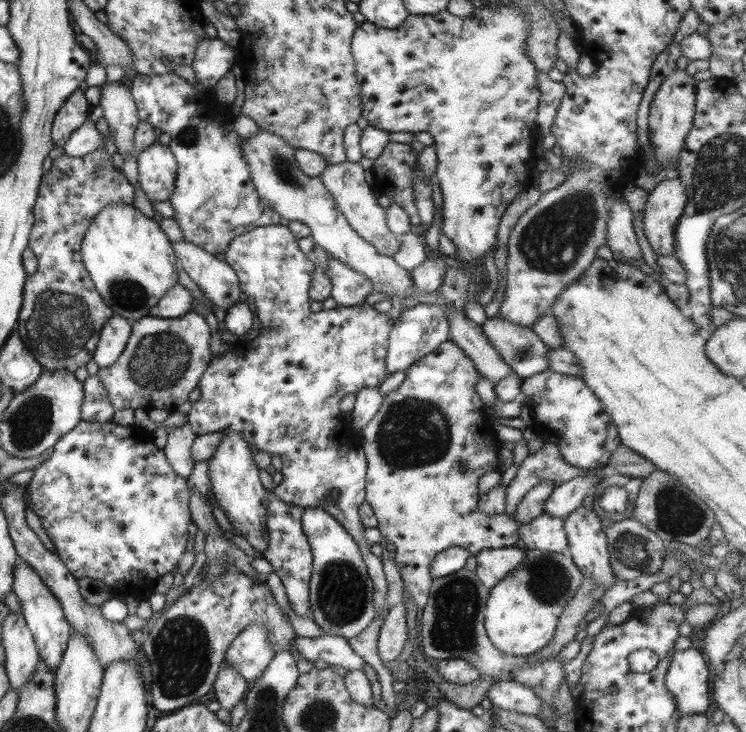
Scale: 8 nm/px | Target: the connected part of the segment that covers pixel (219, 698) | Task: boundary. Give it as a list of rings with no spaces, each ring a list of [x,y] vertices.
[[[221,662],[213,686],[215,701],[219,703],[219,709],[233,711],[233,707],[243,699],[243,694],[246,693],[249,685],[237,675],[235,669]]]

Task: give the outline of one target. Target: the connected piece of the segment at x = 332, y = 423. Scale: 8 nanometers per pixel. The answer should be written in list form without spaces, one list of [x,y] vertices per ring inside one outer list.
[[[270,225],[265,227],[258,227],[249,232],[244,232],[239,236],[231,239],[228,244],[228,249],[223,252],[225,262],[233,269],[239,280],[239,291],[241,294],[247,296],[247,300],[251,299],[256,305],[255,316],[258,317],[260,322],[260,331],[258,335],[251,340],[249,345],[245,348],[237,349],[233,352],[225,352],[219,356],[211,356],[207,370],[201,375],[198,382],[200,395],[198,400],[192,403],[190,411],[187,415],[186,425],[189,429],[196,434],[196,436],[207,434],[211,432],[221,432],[229,429],[239,434],[247,444],[255,444],[258,451],[275,454],[279,456],[282,462],[281,482],[274,489],[275,499],[282,500],[285,504],[295,505],[299,508],[322,508],[331,518],[334,518],[354,540],[354,543],[359,549],[362,561],[365,563],[368,577],[372,582],[372,600],[374,602],[374,609],[376,612],[375,617],[385,616],[386,609],[386,580],[384,577],[384,570],[382,569],[382,559],[371,553],[369,550],[371,545],[364,537],[364,526],[361,524],[358,508],[364,502],[364,486],[366,475],[366,458],[364,452],[361,450],[359,441],[354,441],[352,438],[353,430],[347,422],[341,419],[339,412],[339,401],[345,394],[357,394],[363,388],[378,388],[379,384],[386,378],[386,362],[385,357],[388,347],[388,334],[391,330],[393,320],[389,319],[389,314],[381,314],[377,312],[371,305],[363,302],[355,306],[340,307],[333,309],[321,309],[317,312],[309,310],[310,299],[308,296],[308,289],[312,278],[313,263],[310,257],[304,255],[297,244],[297,237],[289,231],[285,226]]]

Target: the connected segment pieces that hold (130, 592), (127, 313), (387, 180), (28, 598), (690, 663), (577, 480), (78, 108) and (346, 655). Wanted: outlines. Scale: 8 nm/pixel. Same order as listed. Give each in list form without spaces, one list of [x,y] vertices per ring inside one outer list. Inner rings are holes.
[[[80,421],[69,433],[59,438],[52,447],[51,455],[32,469],[33,477],[25,485],[25,490],[30,494],[30,506],[27,506],[27,508],[37,515],[41,526],[57,551],[58,558],[75,578],[87,577],[100,580],[103,584],[114,589],[116,595],[133,596],[141,601],[145,598],[146,592],[153,590],[159,576],[172,572],[173,566],[180,560],[184,548],[187,546],[187,526],[189,526],[191,519],[189,509],[187,509],[189,492],[187,491],[186,479],[174,473],[171,465],[166,461],[162,449],[153,445],[153,434],[138,427],[137,444],[135,444],[133,438],[129,438],[129,440],[127,438],[115,438],[111,432],[103,432],[99,423]]]
[[[109,204],[109,207],[105,207],[102,212],[95,215],[95,219],[89,225],[89,229],[85,231],[85,236],[80,244],[80,255],[95,291],[111,308],[113,315],[128,320],[130,325],[147,316],[151,307],[159,302],[163,294],[178,284],[177,268],[175,267],[177,261],[172,243],[160,230],[159,224],[147,219],[129,204]]]
[[[389,141],[381,155],[371,164],[374,190],[401,206],[411,225],[420,225],[413,198],[413,168],[418,165],[418,155],[408,144]]]
[[[21,559],[14,564],[12,590],[20,601],[20,613],[24,616],[27,629],[30,630],[33,643],[37,647],[38,659],[45,661],[45,667],[49,669],[49,673],[54,674],[57,665],[61,663],[61,657],[63,657],[71,632],[62,613],[61,605],[41,582],[36,572]]]
[[[693,647],[675,651],[664,677],[664,687],[673,696],[679,716],[703,714],[709,705],[707,662]]]
[[[589,469],[584,475],[573,477],[558,487],[554,487],[553,492],[544,502],[544,513],[564,519],[581,506],[583,498],[600,481],[600,478],[596,477],[594,469]]]
[[[77,88],[71,92],[53,115],[50,130],[52,148],[63,148],[71,133],[87,121],[91,110],[83,90]]]
[[[324,634],[317,638],[300,638],[294,641],[295,650],[307,662],[321,660],[330,668],[341,667],[345,671],[363,670],[363,660],[349,647],[348,640]]]

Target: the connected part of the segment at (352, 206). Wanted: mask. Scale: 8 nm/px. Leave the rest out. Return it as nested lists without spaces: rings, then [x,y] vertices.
[[[343,162],[341,164],[327,165],[323,168],[323,172],[318,177],[323,184],[323,187],[329,195],[333,197],[336,202],[336,206],[339,208],[339,212],[343,214],[343,217],[347,220],[349,227],[355,231],[365,242],[371,243],[371,246],[383,256],[392,257],[398,249],[398,239],[397,237],[387,229],[385,210],[379,206],[376,202],[375,196],[373,196],[373,189],[366,184],[364,178],[363,168],[358,164],[358,162]]]

